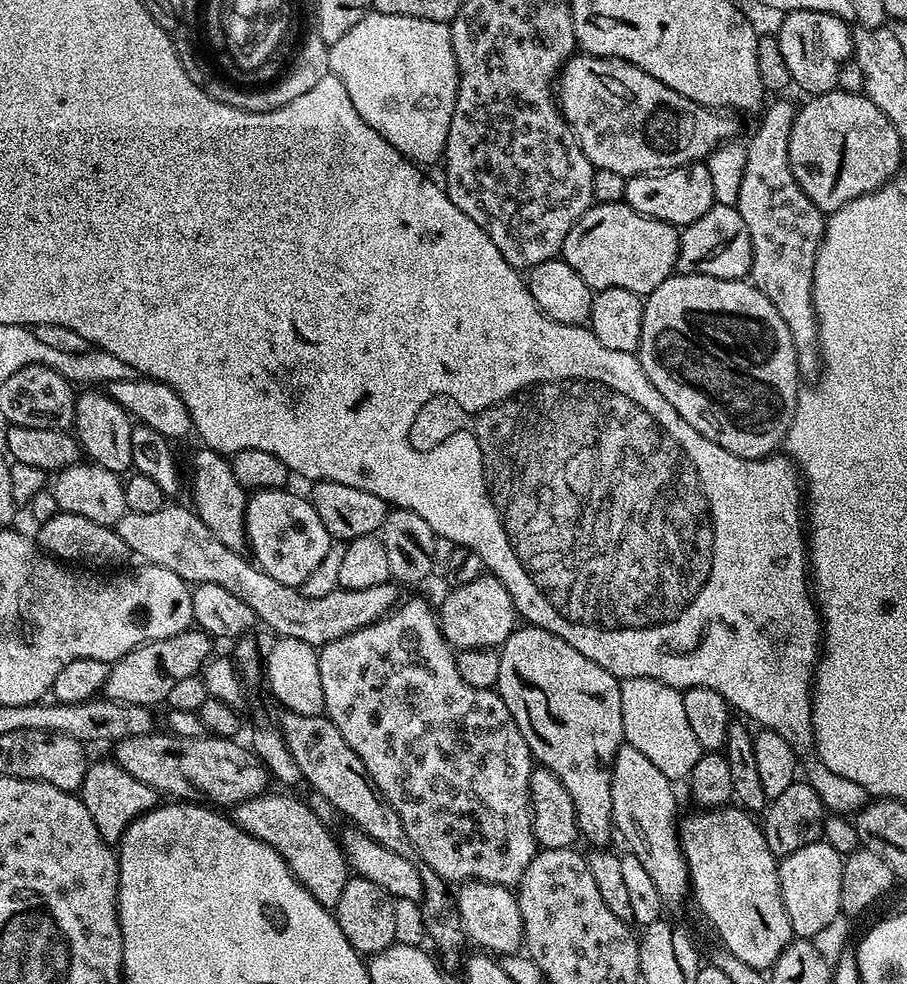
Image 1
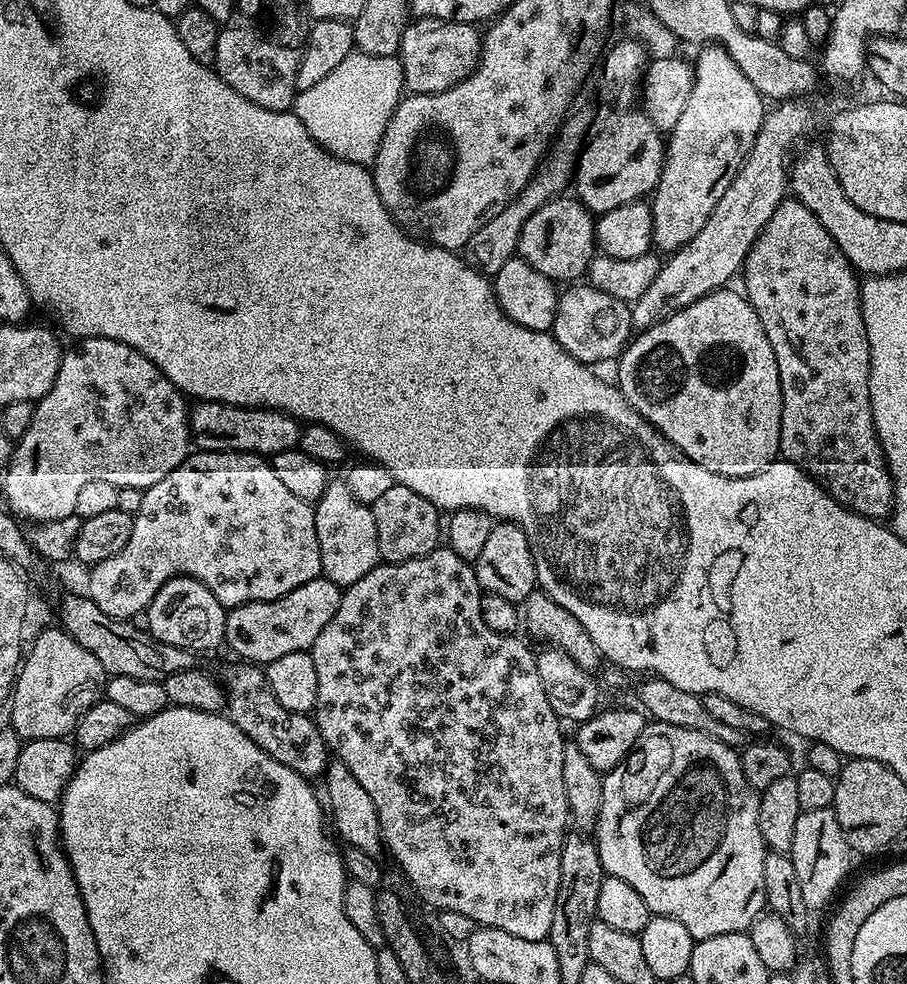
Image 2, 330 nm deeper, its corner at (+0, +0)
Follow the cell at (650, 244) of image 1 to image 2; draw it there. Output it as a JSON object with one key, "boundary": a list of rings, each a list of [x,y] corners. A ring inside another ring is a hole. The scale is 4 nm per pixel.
{"boundary":[[[557,198],[543,204],[530,216],[522,228],[519,259],[524,260],[538,274],[546,274],[553,282],[576,282],[587,273],[598,252],[596,220],[579,199]]]}

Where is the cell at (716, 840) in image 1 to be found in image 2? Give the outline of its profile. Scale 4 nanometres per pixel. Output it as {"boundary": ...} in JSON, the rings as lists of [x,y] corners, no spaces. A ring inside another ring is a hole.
{"boundary":[[[649,723],[640,736],[640,741],[633,746],[627,758],[618,766],[614,766],[604,776],[602,786],[602,806],[600,817],[596,820],[594,839],[600,861],[607,875],[622,878],[622,882],[630,882],[638,894],[642,894],[642,902],[646,902],[649,913],[674,918],[690,930],[693,941],[705,940],[718,934],[734,934],[747,932],[766,908],[766,890],[762,882],[762,862],[764,861],[764,839],[762,830],[758,830],[758,806],[760,798],[756,789],[746,782],[746,774],[742,774],[740,754],[729,744],[718,742],[718,738],[710,738],[698,730],[686,730],[682,726]]]}

